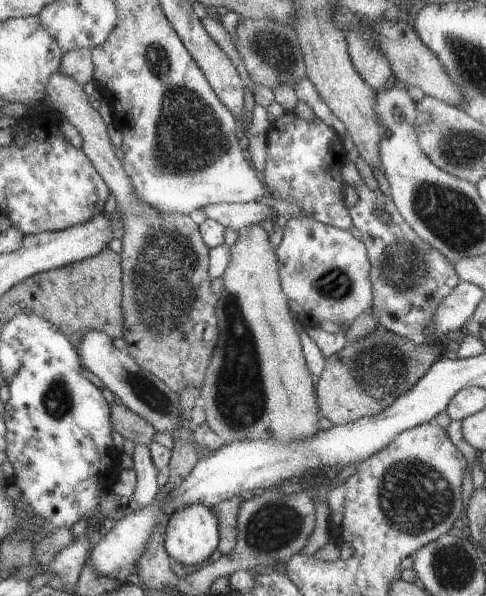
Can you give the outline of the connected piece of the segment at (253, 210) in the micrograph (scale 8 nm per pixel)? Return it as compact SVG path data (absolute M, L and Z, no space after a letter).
M256 202L209 204L201 208L207 219L219 222L224 228L241 230L251 224L270 219L267 205Z

